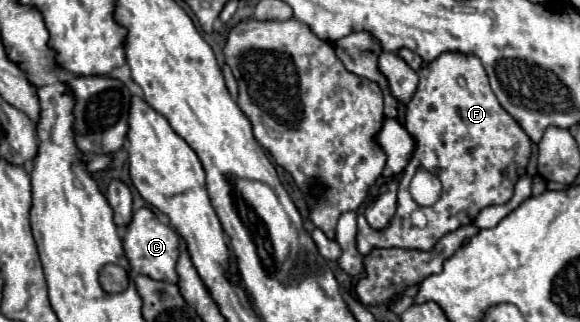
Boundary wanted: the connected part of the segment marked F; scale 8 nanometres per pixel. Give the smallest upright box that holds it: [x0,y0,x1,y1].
[358,52,532,254]

